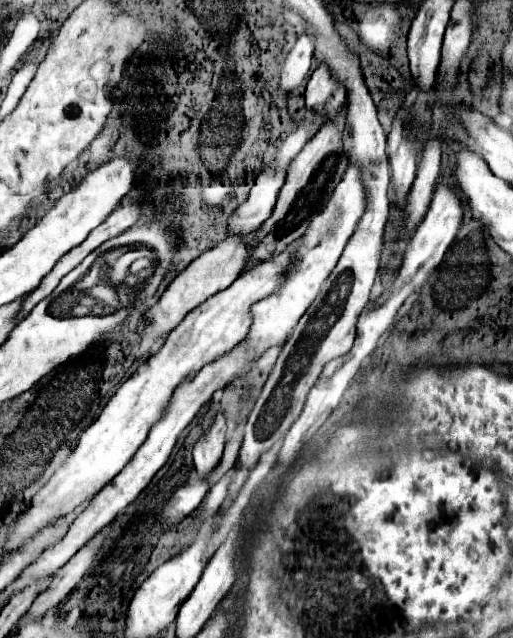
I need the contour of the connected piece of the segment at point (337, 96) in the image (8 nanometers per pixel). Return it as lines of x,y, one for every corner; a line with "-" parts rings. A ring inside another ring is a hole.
319,64
319,68
311,74
305,90
305,102
309,110
321,114
335,114
343,108
347,90
345,84
339,82
327,64

